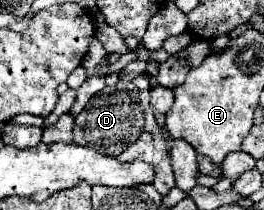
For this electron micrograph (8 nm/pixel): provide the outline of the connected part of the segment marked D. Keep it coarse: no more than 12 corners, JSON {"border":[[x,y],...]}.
{"border":[[139,90],[97,94],[73,142],[109,156],[145,124]]}

